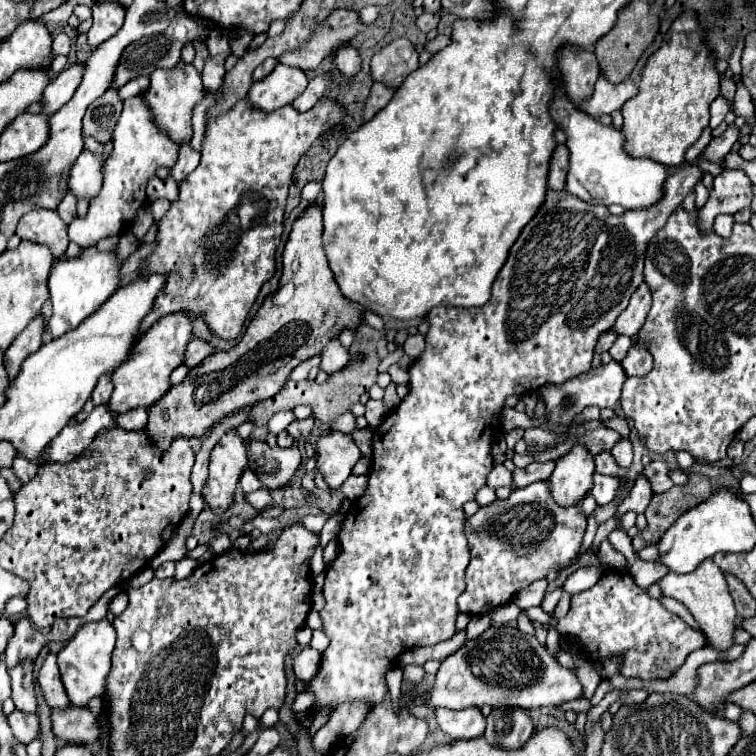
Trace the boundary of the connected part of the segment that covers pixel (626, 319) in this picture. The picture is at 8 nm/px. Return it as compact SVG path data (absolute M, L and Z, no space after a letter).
M643 283L631 297L627 309L617 317L615 325L613 325L613 331L617 335L627 335L627 337L633 337L645 323L647 319L647 313L651 309L651 291L649 287Z

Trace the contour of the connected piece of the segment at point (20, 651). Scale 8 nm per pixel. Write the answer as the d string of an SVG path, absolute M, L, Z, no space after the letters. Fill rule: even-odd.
M23 617L15 623L15 633L9 639L9 645L5 649L5 657L7 657L7 667L15 667L25 659L35 659L41 651L41 647L47 643L49 639L37 631L35 627L31 627L29 619Z

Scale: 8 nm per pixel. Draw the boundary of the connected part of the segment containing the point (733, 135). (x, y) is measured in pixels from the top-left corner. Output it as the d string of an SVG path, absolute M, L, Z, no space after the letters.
M731 123L721 137L717 137L709 143L709 147L701 153L701 157L719 163L731 151L731 147L737 143L737 139L739 139L739 129L735 127L735 123Z

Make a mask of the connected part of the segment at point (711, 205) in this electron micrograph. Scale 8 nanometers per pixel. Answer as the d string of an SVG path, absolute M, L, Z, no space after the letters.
M725 169L715 177L709 201L701 207L699 227L703 231L713 229L713 221L721 213L735 215L741 209L747 209L753 193L751 193L751 179L743 169Z

